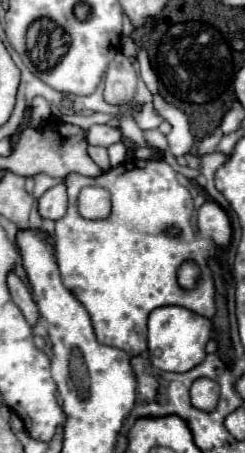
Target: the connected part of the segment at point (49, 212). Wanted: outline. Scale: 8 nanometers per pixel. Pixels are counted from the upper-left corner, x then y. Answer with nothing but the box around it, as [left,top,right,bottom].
[39,184,67,220]

